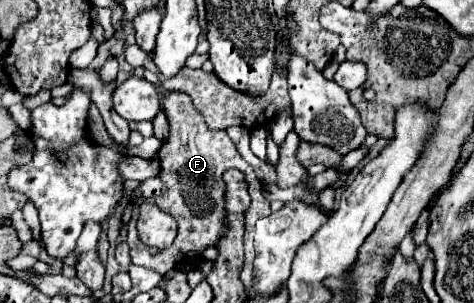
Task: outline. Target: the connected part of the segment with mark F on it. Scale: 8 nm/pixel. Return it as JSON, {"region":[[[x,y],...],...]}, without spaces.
{"region":[[[174,91],[172,95],[162,99],[164,113],[170,121],[170,137],[160,149],[160,179],[166,183],[166,193],[160,197],[151,198],[151,202],[156,203],[160,209],[170,213],[178,221],[178,237],[170,245],[170,249],[158,251],[156,255],[150,255],[150,249],[142,245],[138,239],[136,223],[139,217],[139,210],[134,210],[130,222],[127,224],[128,233],[126,243],[130,247],[130,257],[132,263],[136,265],[146,265],[148,269],[158,271],[164,275],[168,269],[174,269],[182,261],[196,261],[202,259],[204,251],[208,247],[218,247],[218,241],[224,235],[226,229],[226,205],[224,205],[224,193],[226,193],[226,183],[222,175],[228,169],[238,169],[244,173],[244,181],[248,185],[250,193],[250,207],[246,209],[244,215],[244,251],[246,251],[246,261],[244,269],[240,273],[242,283],[250,283],[250,271],[252,271],[252,261],[254,261],[254,223],[260,217],[270,215],[270,201],[262,195],[262,181],[256,177],[254,169],[240,157],[234,141],[228,137],[226,131],[210,131],[206,127],[204,117],[198,113],[198,109],[192,105],[192,99],[186,93]]]}

